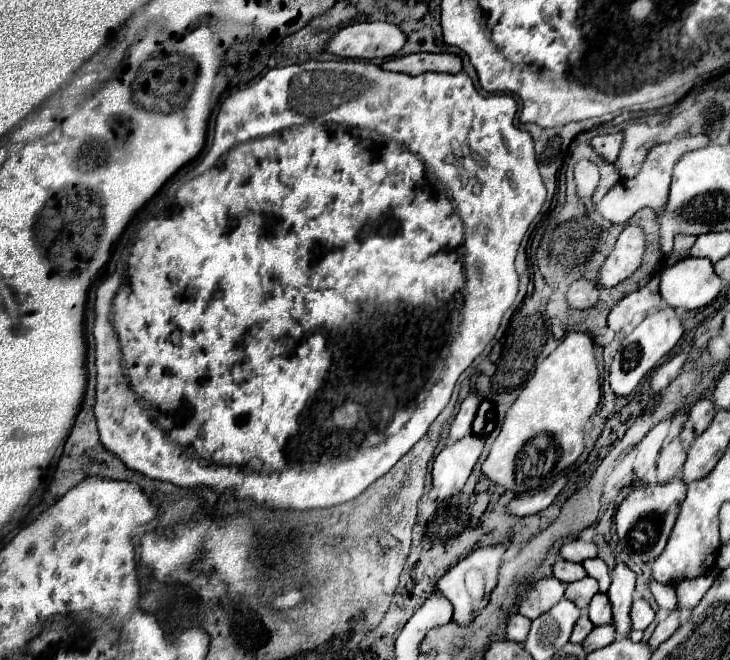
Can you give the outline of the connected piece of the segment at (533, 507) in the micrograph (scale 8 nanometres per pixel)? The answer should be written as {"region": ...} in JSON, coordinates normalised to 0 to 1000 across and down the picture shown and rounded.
{"region":[[[767,721],[753,739],[737,745],[737,748],[729,748],[729,752],[718,752],[718,755],[704,755],[699,764],[696,764],[696,776],[704,779],[704,782],[726,782],[726,779],[734,779],[740,773],[748,773],[759,755],[767,748],[767,742],[775,736],[778,730],[778,721]]]}

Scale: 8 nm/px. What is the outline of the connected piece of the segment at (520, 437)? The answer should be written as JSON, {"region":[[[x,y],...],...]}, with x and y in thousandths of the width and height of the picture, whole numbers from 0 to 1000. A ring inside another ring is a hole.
{"region":[[[781,503],[773,512],[773,518],[742,552],[737,552],[732,570],[723,576],[710,606],[699,615],[688,655],[674,673],[668,694],[660,700],[660,715],[679,733],[704,742],[707,748],[737,742],[756,724],[753,718],[745,721],[742,727],[742,715],[748,715],[751,706],[764,700],[762,718],[767,718],[792,697],[792,691],[800,682],[800,642],[816,624],[819,609],[822,609],[822,570],[814,542],[814,518],[800,503]],[[721,667],[729,676],[737,676],[737,682],[745,691],[745,703],[737,703],[732,715],[704,715],[710,706],[707,691],[715,682],[715,676],[723,673]],[[764,676],[767,676],[767,694],[764,694]]]}

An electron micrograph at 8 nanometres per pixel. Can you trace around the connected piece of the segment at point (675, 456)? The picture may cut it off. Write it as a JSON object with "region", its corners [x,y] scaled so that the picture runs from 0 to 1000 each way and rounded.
{"region":[[[940,645],[929,664],[923,664],[912,679],[907,679],[901,694],[901,727],[910,733],[932,718],[932,709],[940,700],[942,679],[951,667],[951,648]]]}

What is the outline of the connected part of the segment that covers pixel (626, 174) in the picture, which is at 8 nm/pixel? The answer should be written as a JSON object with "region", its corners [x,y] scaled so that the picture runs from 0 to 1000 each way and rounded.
{"region":[[[868,185],[855,194],[855,215],[847,242],[841,245],[852,270],[866,270],[877,261],[877,252],[899,218],[923,212],[923,200],[918,200],[918,185],[907,185],[899,191]]]}

